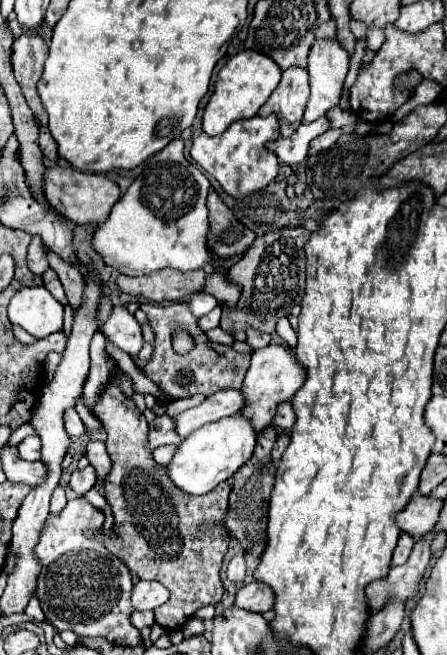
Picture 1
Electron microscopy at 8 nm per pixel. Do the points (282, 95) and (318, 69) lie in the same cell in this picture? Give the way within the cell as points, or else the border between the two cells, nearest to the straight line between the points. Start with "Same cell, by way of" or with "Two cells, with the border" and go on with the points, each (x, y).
Two cells, with the border (302, 123), (305, 108), (307, 107), (307, 102), (309, 101), (310, 96), (309, 73), (306, 68)

